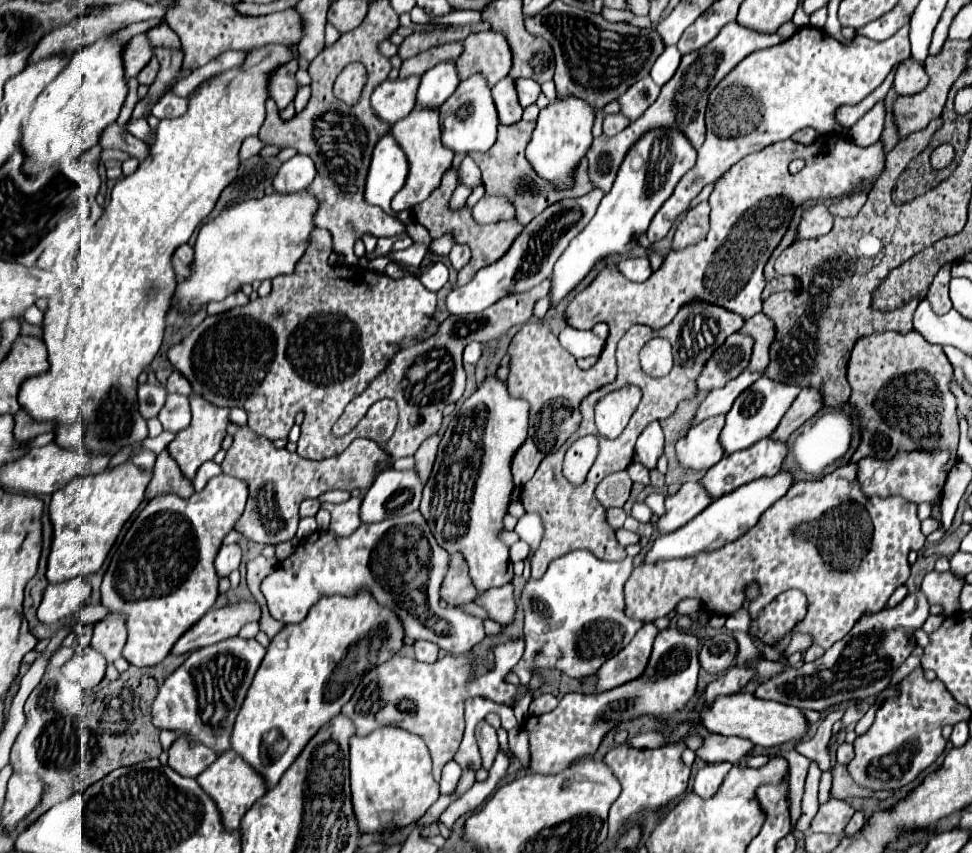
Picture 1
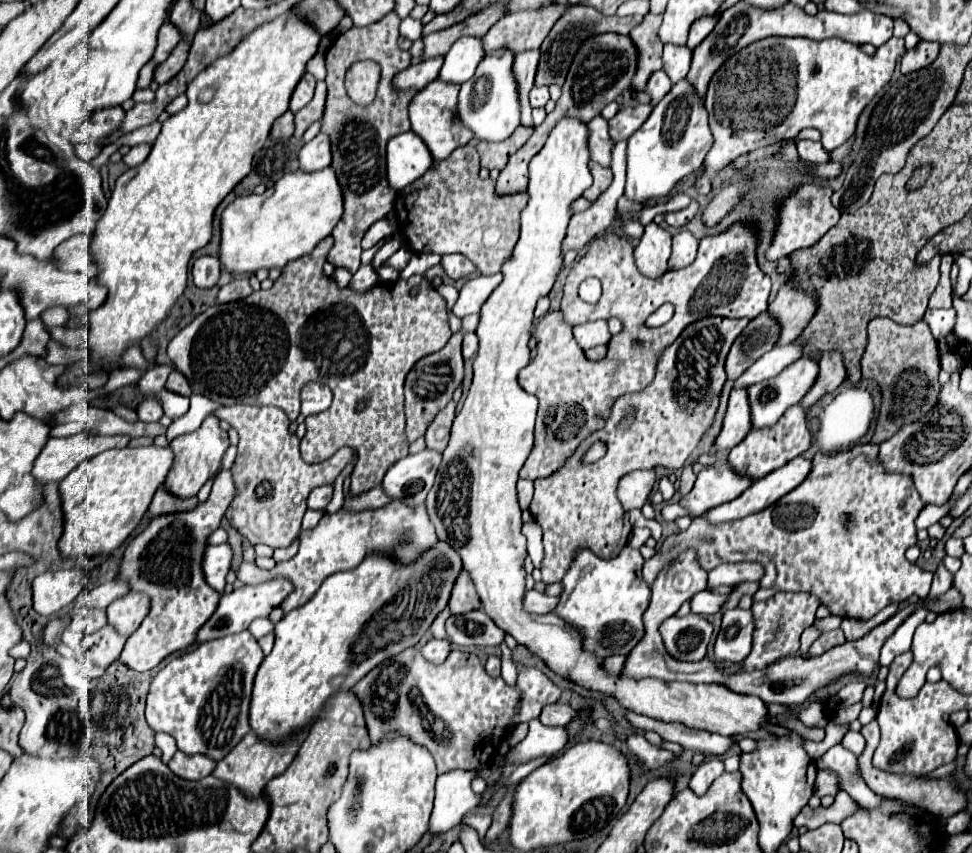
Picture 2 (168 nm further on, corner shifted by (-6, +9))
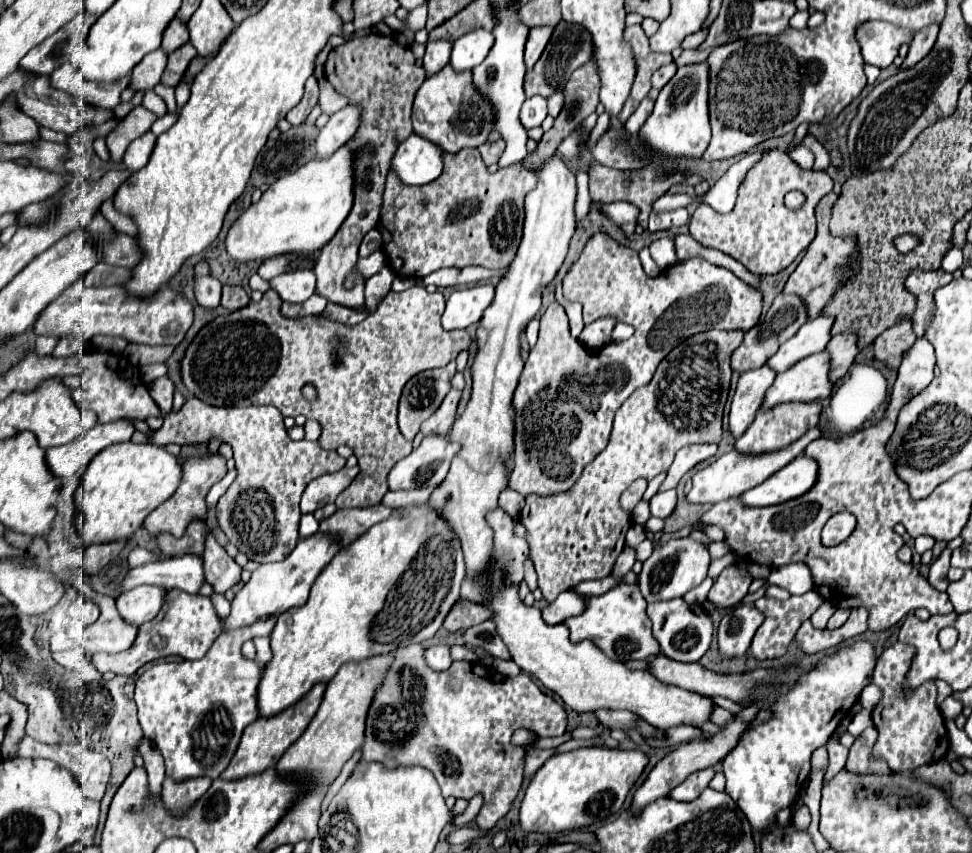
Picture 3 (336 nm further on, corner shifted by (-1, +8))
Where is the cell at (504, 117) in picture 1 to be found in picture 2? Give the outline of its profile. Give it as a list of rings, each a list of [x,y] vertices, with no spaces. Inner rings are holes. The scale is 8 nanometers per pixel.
[[[529,50],[515,56],[513,62],[513,74],[517,78],[517,92],[521,102],[521,122],[525,126],[533,124],[531,120],[531,106],[529,106],[529,90],[533,88],[533,78],[539,62],[539,50]]]

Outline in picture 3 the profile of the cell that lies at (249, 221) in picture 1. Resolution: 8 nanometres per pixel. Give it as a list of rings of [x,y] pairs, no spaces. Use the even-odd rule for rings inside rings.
[[[344,145],[328,159],[312,159],[272,183],[262,193],[262,199],[252,203],[230,227],[226,249],[236,261],[264,261],[284,253],[312,253],[336,235],[352,209],[352,199],[352,151]]]

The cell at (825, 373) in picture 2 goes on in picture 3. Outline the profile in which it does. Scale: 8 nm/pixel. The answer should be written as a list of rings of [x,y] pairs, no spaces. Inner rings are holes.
[[[840,333],[840,335],[834,335],[826,347],[826,351],[830,353],[832,357],[832,369],[830,369],[830,379],[836,383],[838,379],[842,379],[850,365],[854,363],[856,355],[860,353],[858,349],[858,339],[856,335],[852,333]]]

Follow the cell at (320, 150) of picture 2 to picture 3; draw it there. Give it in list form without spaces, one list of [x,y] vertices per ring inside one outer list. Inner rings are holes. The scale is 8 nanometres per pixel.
[[[346,105],[330,117],[330,121],[324,129],[320,129],[320,135],[316,139],[318,157],[330,157],[336,149],[348,143],[348,139],[352,139],[356,127],[360,127],[360,113],[360,105]]]

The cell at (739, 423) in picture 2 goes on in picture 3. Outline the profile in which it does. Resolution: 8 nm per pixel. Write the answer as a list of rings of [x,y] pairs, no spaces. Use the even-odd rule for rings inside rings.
[[[768,365],[752,371],[744,371],[740,375],[736,395],[732,399],[730,409],[730,431],[738,439],[746,431],[746,427],[754,421],[756,411],[764,403],[764,395],[768,387],[774,383],[776,371],[772,371]]]

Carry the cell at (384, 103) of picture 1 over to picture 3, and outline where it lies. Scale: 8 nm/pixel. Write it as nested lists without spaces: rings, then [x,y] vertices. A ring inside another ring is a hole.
[[[436,39],[426,43],[426,55],[424,55],[424,71],[426,75],[438,73],[448,61],[452,53],[452,41],[450,39]]]

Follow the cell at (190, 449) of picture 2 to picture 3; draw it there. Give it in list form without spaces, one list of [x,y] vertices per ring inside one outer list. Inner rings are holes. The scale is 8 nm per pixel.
[[[214,453],[202,459],[188,459],[186,463],[182,463],[182,471],[184,477],[178,491],[144,519],[144,527],[152,537],[158,537],[160,533],[170,533],[176,539],[180,539],[192,521],[206,521],[206,495],[210,487],[226,475],[226,461],[218,453]]]

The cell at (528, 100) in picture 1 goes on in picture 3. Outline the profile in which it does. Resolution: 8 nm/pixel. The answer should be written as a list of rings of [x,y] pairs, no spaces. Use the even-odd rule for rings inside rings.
[[[536,95],[536,97],[530,97],[530,99],[524,101],[522,111],[520,111],[520,123],[528,131],[528,129],[534,129],[534,127],[542,125],[546,115],[548,115],[546,113],[546,99]]]

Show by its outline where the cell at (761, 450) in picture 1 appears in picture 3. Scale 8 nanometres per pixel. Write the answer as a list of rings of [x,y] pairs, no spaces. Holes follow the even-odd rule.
[[[792,401],[792,403],[780,403],[768,411],[758,411],[752,425],[736,441],[736,451],[752,453],[752,455],[766,453],[766,451],[778,451],[794,443],[796,439],[800,439],[808,429],[816,427],[820,421],[820,413],[822,413],[822,405],[818,401],[810,401],[810,403]]]

